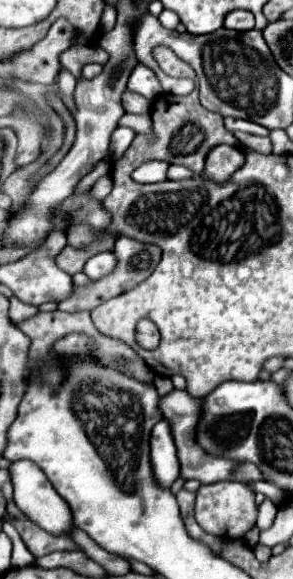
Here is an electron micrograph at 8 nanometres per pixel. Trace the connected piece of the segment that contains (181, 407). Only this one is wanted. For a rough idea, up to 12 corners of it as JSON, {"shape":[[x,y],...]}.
{"shape":[[175,389],[161,399],[181,475],[201,483],[263,481],[253,463],[209,455],[197,443],[203,401]]}

